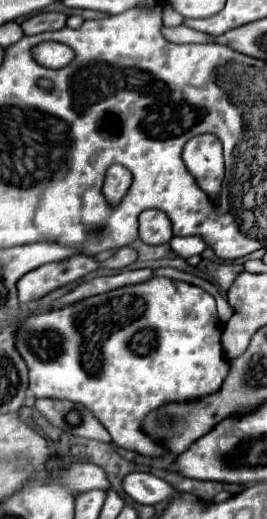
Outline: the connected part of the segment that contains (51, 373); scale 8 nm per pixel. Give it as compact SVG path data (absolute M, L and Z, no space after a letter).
M153 276L147 282L123 286L81 300L79 304L21 318L17 350L29 366L29 388L35 398L59 398L83 404L107 428L117 446L159 456L165 450L157 448L157 444L141 432L141 420L169 400L189 400L221 388L221 380L229 370L219 342L221 332L223 324L217 318L215 298L209 292L187 282Z

